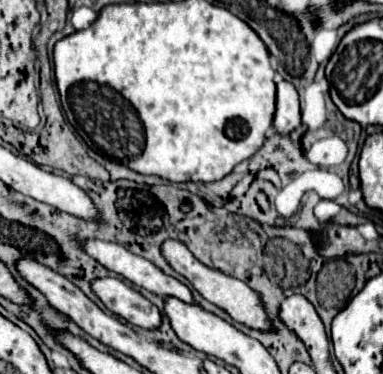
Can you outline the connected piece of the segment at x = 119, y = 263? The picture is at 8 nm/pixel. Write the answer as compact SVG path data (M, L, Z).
M90 239L90 241L84 241L82 247L86 249L86 253L90 257L94 257L106 269L122 275L124 279L132 281L134 285L140 285L160 297L174 295L174 297L182 299L184 303L194 303L192 293L186 285L182 285L180 281L176 281L170 275L164 275L148 259L134 255L132 251L124 249L120 243Z

